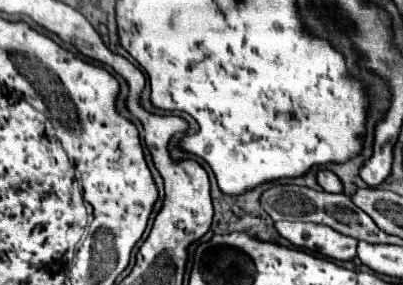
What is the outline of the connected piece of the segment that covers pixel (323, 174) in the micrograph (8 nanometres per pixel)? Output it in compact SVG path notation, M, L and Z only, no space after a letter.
M318 171L318 173L316 173L316 181L318 181L318 185L320 185L324 191L342 193L342 183L340 183L340 179L338 179L332 171Z

